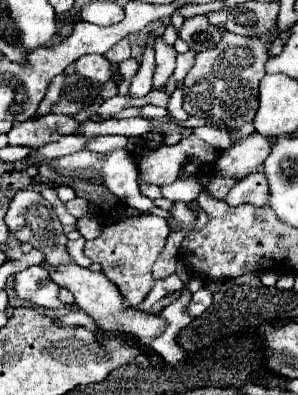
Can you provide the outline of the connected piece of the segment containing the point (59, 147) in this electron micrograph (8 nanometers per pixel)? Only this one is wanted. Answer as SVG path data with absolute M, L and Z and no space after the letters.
M66 135L66 137L58 137L56 141L36 149L32 155L36 159L48 159L48 157L62 157L62 155L70 155L76 151L82 151L88 145L90 137L84 135Z

